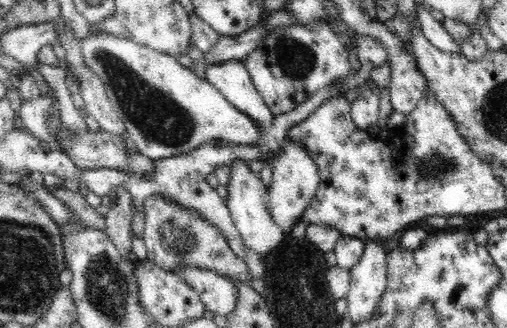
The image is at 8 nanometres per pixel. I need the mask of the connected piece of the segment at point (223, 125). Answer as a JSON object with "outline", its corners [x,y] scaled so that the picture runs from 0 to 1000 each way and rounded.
{"outline":[[[181,101],[158,134],[168,195],[205,253],[219,323],[288,482],[375,470],[422,427],[505,445],[521,421],[497,360],[450,314],[414,247],[355,198],[347,174],[213,101]]]}

